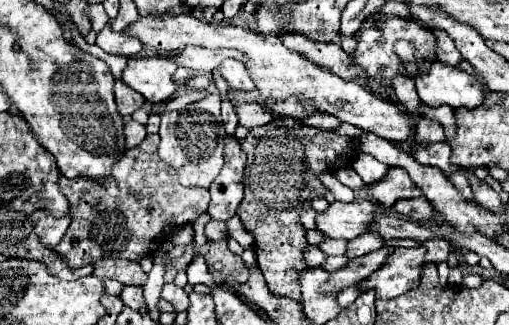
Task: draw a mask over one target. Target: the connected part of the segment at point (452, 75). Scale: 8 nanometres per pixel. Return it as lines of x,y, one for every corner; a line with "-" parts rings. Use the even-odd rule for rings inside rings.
403,39
397,41
397,43
395,43
395,53
397,53
397,57
401,59
401,63
403,63
403,67
405,67
405,75
407,75
409,79
413,79
419,99
421,99
425,105
429,105
429,107
449,105
451,109
459,109
459,107
473,109
473,107
477,107
477,105
483,101
483,95
487,93
487,91
481,91
479,81
477,81
473,75
469,75
469,73
465,73
465,71
461,71
461,69
453,67
453,65
441,63
439,59
435,59
435,61
431,63
429,71
421,71
421,69
415,65
415,47
413,47
413,43
409,43
409,41
403,41

